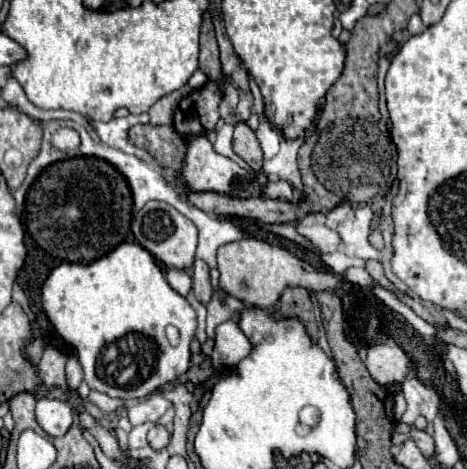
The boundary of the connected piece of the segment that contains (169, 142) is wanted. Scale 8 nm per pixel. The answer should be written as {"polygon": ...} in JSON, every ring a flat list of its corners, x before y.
{"polygon":[[149,123,135,125,129,131,129,141,135,147,145,147,153,157,159,159,163,167,169,167,173,171,181,169,187,143,175,133,173,127,155,127]]}

